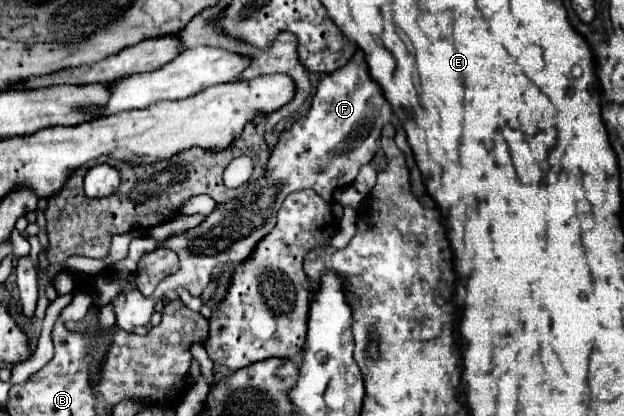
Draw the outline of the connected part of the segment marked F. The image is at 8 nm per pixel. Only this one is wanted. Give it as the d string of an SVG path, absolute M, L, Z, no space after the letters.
M357 48L357 52L343 68L327 74L319 82L309 114L295 122L289 130L281 132L279 142L271 152L269 166L261 178L249 182L249 186L235 198L227 200L225 204L219 204L197 228L169 236L163 244L157 244L153 240L153 248L163 246L177 252L179 270L169 274L161 282L157 292L153 292L151 296L143 296L137 288L125 284L119 296L111 300L111 306L117 314L117 326L133 332L135 326L149 324L155 300L165 298L165 292L175 290L177 286L187 288L193 296L201 296L207 282L211 280L211 270L217 264L239 264L253 254L257 242L273 230L277 222L277 212L287 194L311 188L325 202L333 202L333 192L337 188L351 186L357 178L359 168L373 160L377 152L377 142L381 138L381 128L389 122L397 126L397 146L407 154L411 170L411 190L417 198L425 196L427 190L421 180L421 172L415 164L411 146L405 138L401 120L393 112L391 104L385 100L381 86L371 78L365 54Z

